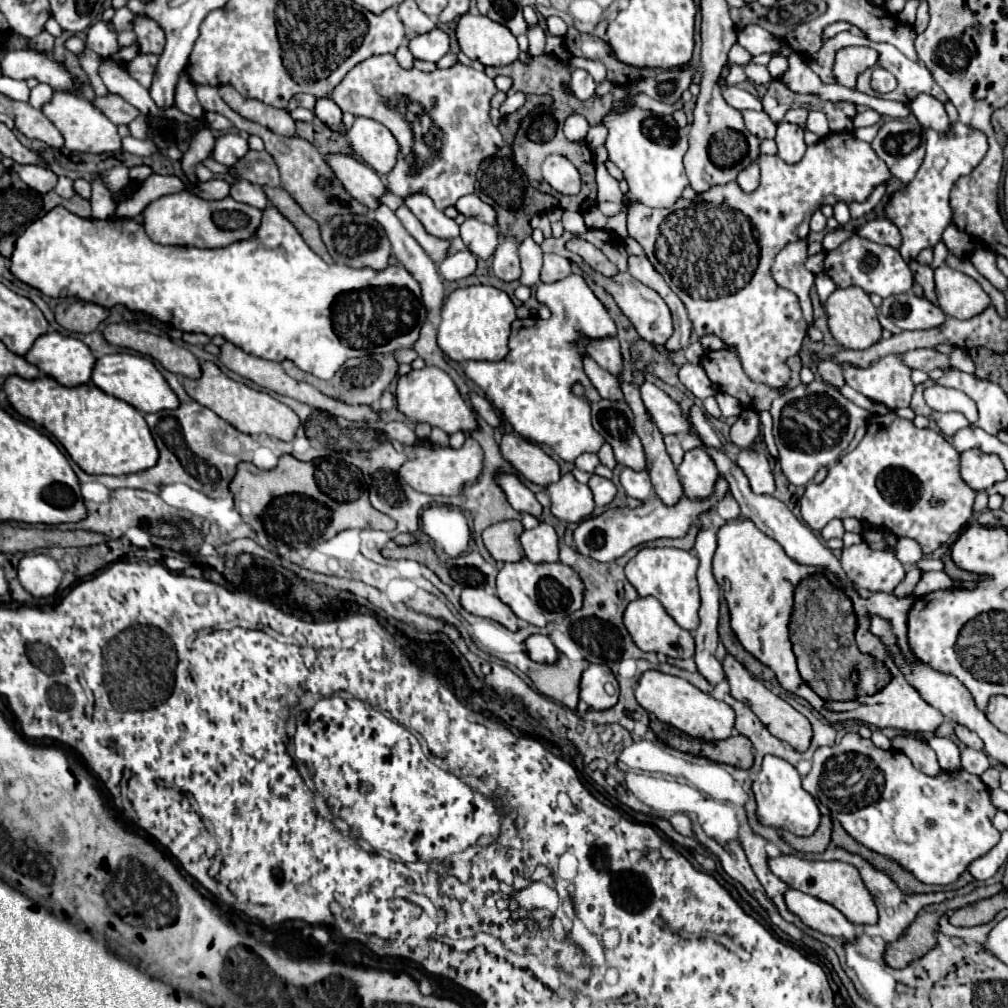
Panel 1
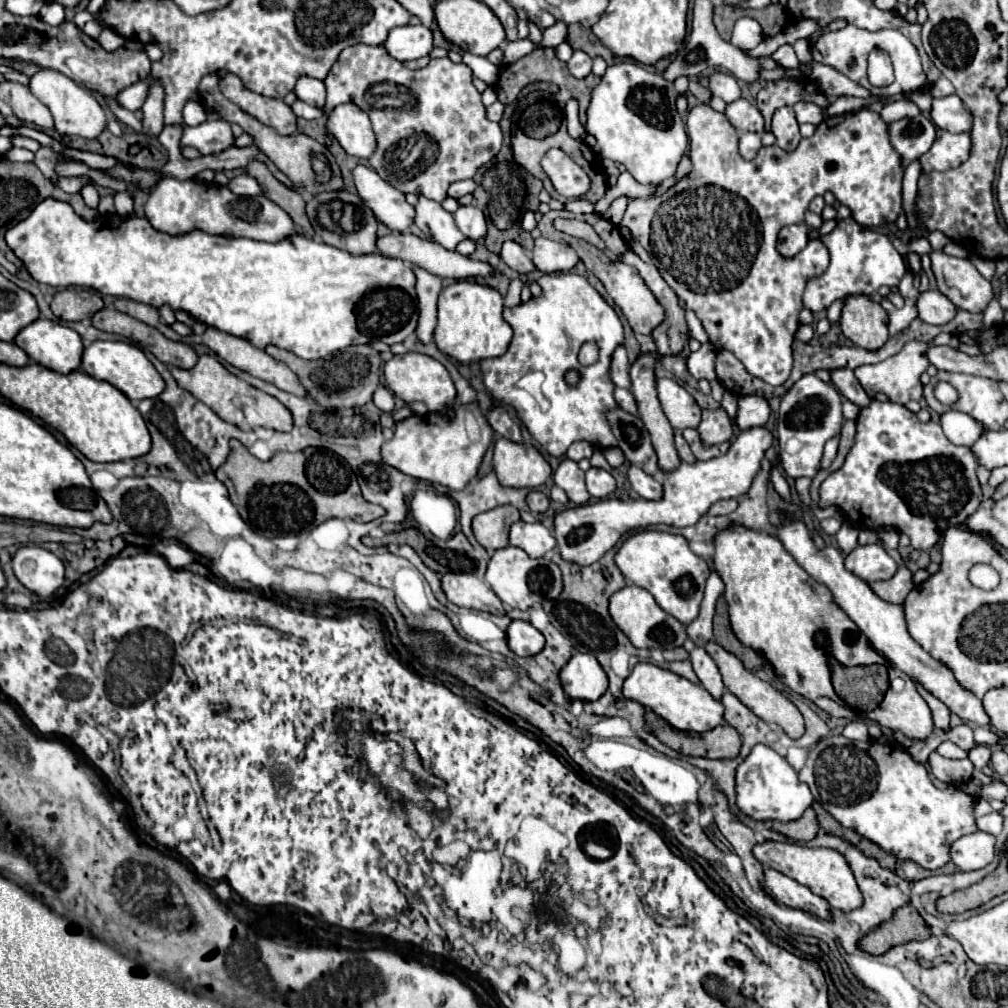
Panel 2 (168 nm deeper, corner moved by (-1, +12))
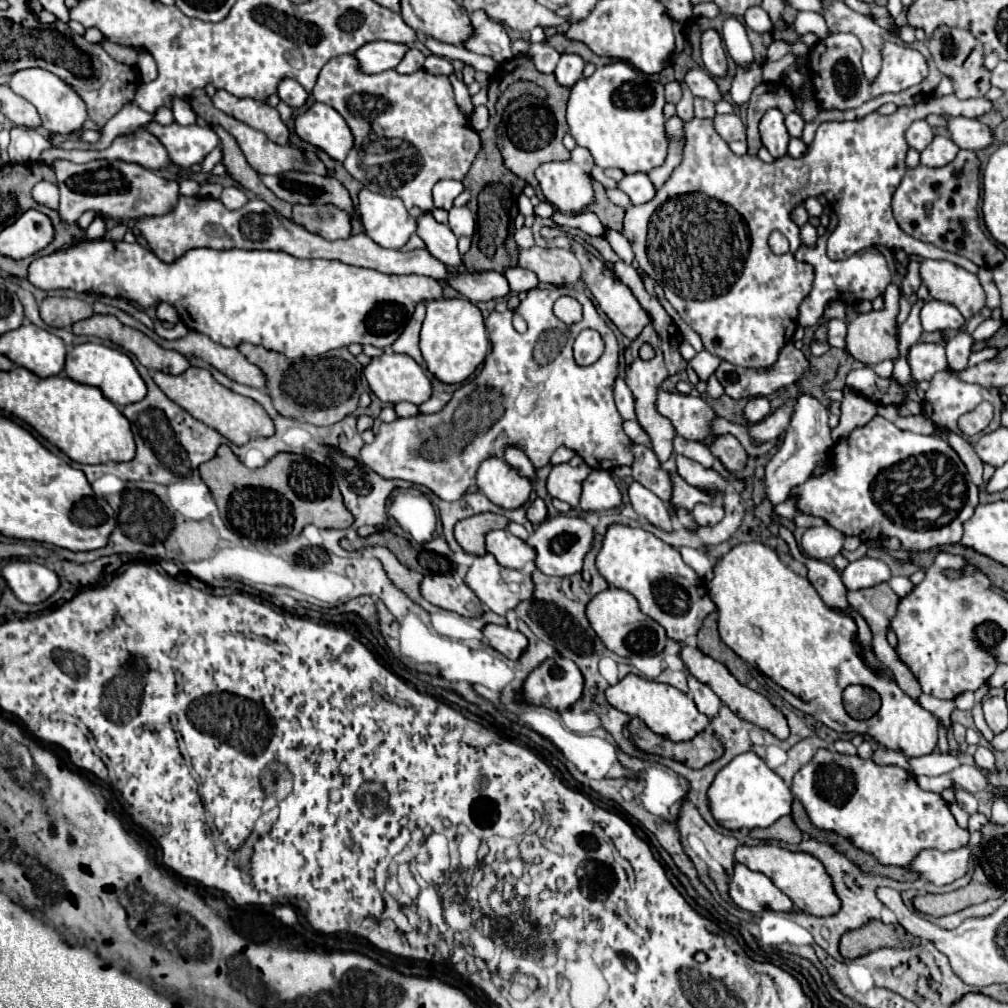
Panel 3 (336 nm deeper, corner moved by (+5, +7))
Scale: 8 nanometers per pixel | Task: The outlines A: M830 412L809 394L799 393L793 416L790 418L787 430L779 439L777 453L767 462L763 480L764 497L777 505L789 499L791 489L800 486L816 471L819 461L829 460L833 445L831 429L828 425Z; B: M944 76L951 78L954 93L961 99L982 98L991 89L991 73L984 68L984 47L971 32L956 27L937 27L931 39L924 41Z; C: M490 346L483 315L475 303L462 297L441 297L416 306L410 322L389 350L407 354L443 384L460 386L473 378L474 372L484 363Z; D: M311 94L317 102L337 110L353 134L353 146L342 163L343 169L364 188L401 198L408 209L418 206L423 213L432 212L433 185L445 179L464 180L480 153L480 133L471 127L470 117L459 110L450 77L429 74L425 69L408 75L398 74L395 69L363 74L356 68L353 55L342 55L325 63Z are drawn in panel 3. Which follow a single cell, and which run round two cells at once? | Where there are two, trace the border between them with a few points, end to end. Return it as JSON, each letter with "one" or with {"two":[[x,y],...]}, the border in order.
{"A":"one","B":"one","C":{"two":[[426,303],[425,314],[419,331],[419,348],[425,365]]},"D":"one"}

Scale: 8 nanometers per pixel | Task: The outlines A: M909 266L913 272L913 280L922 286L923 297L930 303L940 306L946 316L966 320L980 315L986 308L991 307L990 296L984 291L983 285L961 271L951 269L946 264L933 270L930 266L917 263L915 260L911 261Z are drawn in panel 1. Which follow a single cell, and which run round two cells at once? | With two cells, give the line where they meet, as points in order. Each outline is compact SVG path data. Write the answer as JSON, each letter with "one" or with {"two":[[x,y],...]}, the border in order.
{"A":{"two":[[933,270],[934,291],[937,303]]}}

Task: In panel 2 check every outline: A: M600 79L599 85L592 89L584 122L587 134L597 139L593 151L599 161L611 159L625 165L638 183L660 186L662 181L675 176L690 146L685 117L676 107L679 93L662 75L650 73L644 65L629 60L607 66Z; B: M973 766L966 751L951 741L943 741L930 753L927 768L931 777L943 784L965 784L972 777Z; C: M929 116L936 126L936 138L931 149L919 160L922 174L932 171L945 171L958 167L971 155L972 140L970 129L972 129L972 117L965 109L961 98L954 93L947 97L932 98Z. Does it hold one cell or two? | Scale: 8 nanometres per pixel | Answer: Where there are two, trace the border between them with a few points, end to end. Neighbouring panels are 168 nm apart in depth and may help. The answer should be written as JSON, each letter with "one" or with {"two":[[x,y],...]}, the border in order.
{"A":"one","B":{"two":[[936,752],[948,758],[959,759],[966,757]]},"C":{"two":[[936,128],[943,128],[951,132],[969,132]]}}

